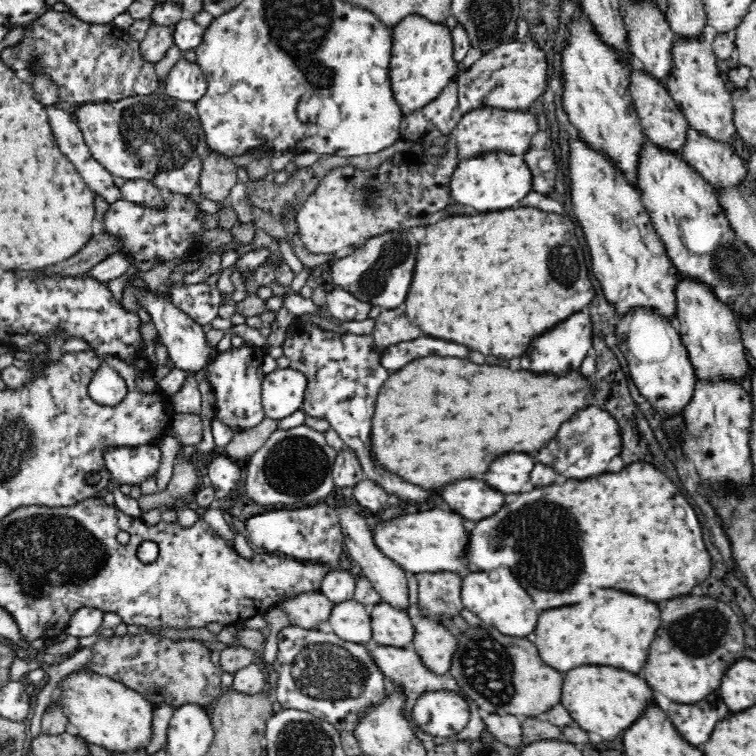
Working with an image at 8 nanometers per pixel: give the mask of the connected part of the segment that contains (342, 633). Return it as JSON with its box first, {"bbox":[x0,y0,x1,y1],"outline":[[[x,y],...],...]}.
{"bbox":[327,600,372,644],"outline":[[[356,600],[333,603],[327,620],[338,638],[358,644],[372,644],[369,608]]]}

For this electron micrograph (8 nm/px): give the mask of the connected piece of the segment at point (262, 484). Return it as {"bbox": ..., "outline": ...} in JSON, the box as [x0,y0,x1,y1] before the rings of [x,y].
{"bbox":[244,425,337,510],"outline":[[[299,425],[288,430],[276,430],[260,448],[246,462],[244,481],[246,495],[256,504],[268,506],[268,510],[294,510],[310,507],[320,499],[326,499],[335,492],[333,482],[333,468],[337,452],[327,445],[323,433],[318,433],[308,426]]]}

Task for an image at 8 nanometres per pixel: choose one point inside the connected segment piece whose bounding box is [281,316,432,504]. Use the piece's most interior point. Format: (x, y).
(344, 373)

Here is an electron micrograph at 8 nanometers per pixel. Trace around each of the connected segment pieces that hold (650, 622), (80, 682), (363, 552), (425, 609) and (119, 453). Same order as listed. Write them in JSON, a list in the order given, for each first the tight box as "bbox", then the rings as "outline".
[{"bbox":[534,588,660,674],"outline":[[[596,588],[576,606],[546,610],[538,618],[534,644],[542,660],[560,672],[568,672],[584,664],[614,666],[638,674],[646,664],[650,640],[660,626],[660,610],[654,602],[638,598],[626,590]]]},{"bbox":[53,669,155,753],"outline":[[[78,669],[62,680],[53,697],[53,702],[60,705],[73,731],[88,743],[102,746],[110,752],[130,753],[146,749],[152,738],[152,712],[155,706],[137,690],[110,677]]]},{"bbox":[335,498,410,610],"outline":[[[340,498],[336,502],[335,511],[340,517],[340,526],[343,528],[344,544],[351,560],[356,561],[362,569],[362,576],[368,578],[372,583],[374,590],[381,596],[381,602],[387,602],[396,607],[396,610],[407,610],[410,606],[408,601],[408,576],[398,564],[395,564],[390,558],[387,558],[376,546],[373,534],[369,527],[366,527],[366,521],[360,513],[356,512],[356,508],[346,502],[344,498]]]},{"bbox":[414,572,465,618],"outline":[[[450,572],[414,573],[418,582],[418,601],[423,616],[450,618],[465,608],[461,601],[463,576]]]},{"bbox":[104,445,162,487],"outline":[[[154,445],[120,446],[120,448],[106,448],[104,450],[104,463],[120,485],[130,487],[140,486],[144,480],[148,480],[160,468],[162,453],[160,448]]]}]

